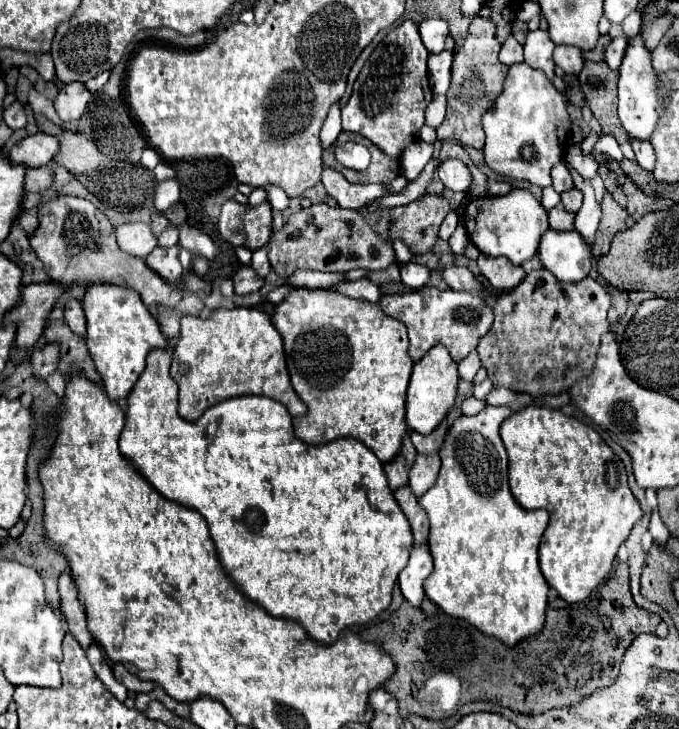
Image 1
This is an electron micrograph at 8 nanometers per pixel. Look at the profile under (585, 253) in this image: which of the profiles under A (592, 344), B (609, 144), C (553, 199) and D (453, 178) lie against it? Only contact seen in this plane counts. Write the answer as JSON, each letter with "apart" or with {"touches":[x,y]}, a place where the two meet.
{"A":{"touches":[561,280]},"B":"apart","C":"apart","D":"apart"}

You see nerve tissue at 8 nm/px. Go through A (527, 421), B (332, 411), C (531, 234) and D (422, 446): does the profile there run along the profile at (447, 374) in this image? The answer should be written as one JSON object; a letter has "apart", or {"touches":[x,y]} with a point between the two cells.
{"A":"apart","B":{"touches":[406,397]},"C":"apart","D":{"touches":[430,433]}}

